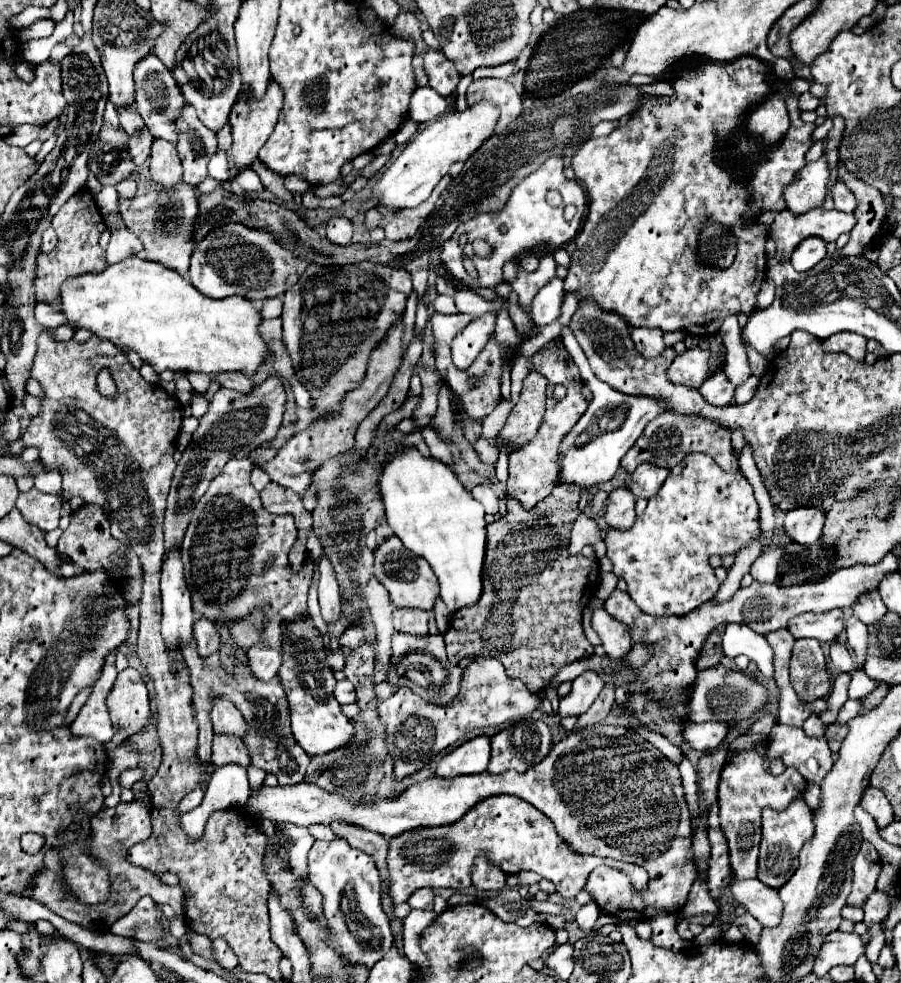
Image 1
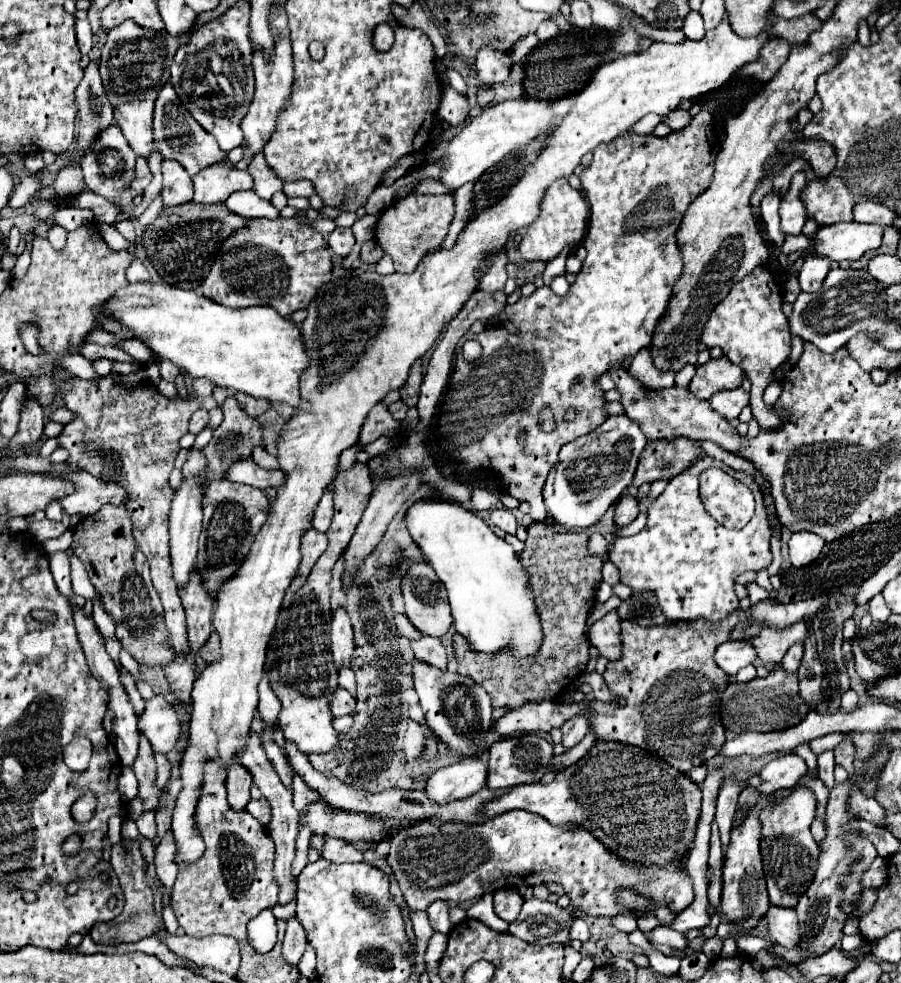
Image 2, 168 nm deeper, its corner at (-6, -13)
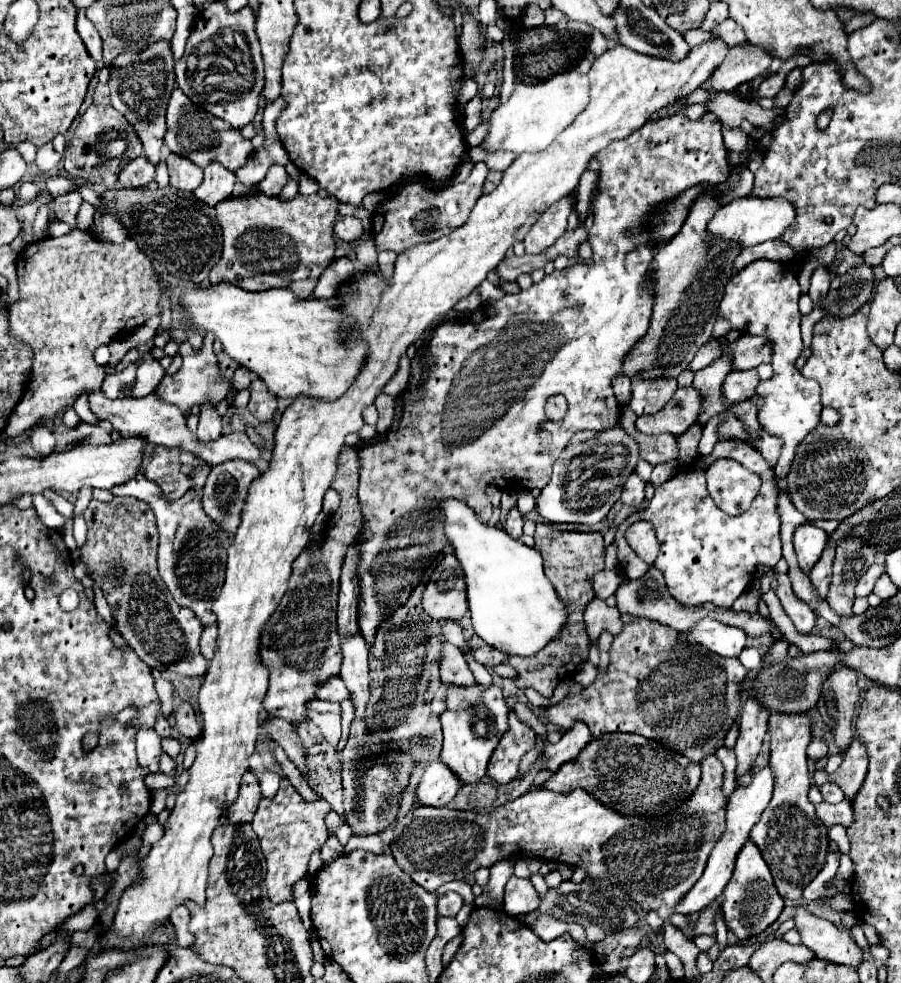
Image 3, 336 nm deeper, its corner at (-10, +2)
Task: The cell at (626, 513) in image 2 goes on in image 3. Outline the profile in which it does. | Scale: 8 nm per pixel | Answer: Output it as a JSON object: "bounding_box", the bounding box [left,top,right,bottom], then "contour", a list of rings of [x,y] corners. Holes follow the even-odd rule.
{"bounding_box":[621,473,645,507],"contour":[[[633,473],[625,487],[623,487],[623,493],[621,493],[621,503],[627,505],[627,507],[637,507],[643,503],[645,499],[645,481],[641,481],[641,477],[637,473]]]}

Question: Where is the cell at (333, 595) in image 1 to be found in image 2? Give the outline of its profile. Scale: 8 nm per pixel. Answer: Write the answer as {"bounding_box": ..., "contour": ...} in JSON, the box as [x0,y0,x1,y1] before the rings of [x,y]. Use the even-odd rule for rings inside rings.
{"bounding_box":[331,608,355,670],"contour":[[[339,608],[333,612],[333,624],[331,624],[331,652],[337,670],[341,666],[351,666],[353,650],[355,650],[353,628],[345,608]]]}

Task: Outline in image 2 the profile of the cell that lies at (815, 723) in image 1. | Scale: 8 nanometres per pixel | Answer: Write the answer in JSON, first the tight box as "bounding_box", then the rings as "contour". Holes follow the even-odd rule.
{"bounding_box":[819,752,835,790],"contour":[[[823,752],[819,756],[819,780],[827,786],[827,790],[833,788],[835,780],[833,780],[833,768],[835,768],[835,762],[833,762],[833,752]]]}

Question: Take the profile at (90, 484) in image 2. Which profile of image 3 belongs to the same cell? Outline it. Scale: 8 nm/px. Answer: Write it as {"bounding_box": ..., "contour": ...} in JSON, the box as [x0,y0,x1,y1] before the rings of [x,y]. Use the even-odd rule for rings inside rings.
{"bounding_box":[111,473,233,627],"contour":[[[143,473],[137,477],[115,485],[111,489],[113,495],[131,495],[139,497],[141,501],[149,503],[155,513],[157,527],[159,527],[159,575],[165,581],[167,589],[171,591],[173,599],[195,613],[195,617],[207,627],[215,623],[215,615],[211,611],[211,603],[221,593],[221,585],[225,579],[225,563],[227,563],[227,549],[233,543],[233,537],[221,533],[217,523],[205,517],[205,511],[193,493],[185,493],[181,501],[165,501],[161,489],[155,483],[147,481]]]}

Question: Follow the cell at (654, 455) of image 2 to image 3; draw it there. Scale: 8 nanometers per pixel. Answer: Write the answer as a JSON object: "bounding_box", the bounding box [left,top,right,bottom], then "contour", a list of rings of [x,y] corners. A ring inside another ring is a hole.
{"bounding_box":[633,431,679,465],"contour":[[[633,431],[633,437],[639,443],[641,459],[645,459],[651,465],[675,461],[679,455],[679,443],[677,437],[663,433],[663,435],[643,435],[639,431]]]}

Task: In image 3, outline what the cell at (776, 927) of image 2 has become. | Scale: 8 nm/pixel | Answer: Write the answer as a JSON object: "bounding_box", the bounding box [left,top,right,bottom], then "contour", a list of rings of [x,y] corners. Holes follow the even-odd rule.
{"bounding_box":[793,905,861,967],"contour":[[[797,905],[793,907],[793,921],[795,929],[801,935],[801,941],[817,953],[819,959],[831,963],[843,963],[857,967],[861,961],[861,949],[851,939],[847,929],[837,929],[831,921],[813,915],[807,907]]]}

